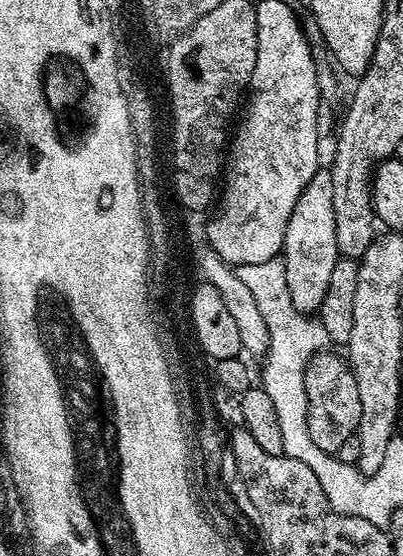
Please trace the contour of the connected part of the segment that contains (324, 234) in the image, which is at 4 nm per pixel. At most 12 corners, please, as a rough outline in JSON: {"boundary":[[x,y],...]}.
{"boundary":[[319,169],[280,252],[298,311],[318,312],[339,257],[332,173]]}

